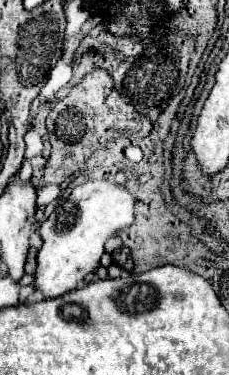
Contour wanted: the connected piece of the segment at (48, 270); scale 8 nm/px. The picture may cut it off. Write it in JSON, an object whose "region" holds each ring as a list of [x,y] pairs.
{"region":[[[89,179],[77,185],[65,199],[61,199],[39,231],[43,247],[37,253],[35,287],[49,299],[65,295],[73,289],[85,287],[85,277],[95,273],[101,265],[107,239],[115,237],[121,229],[135,223],[135,197],[125,185],[109,179]]]}

